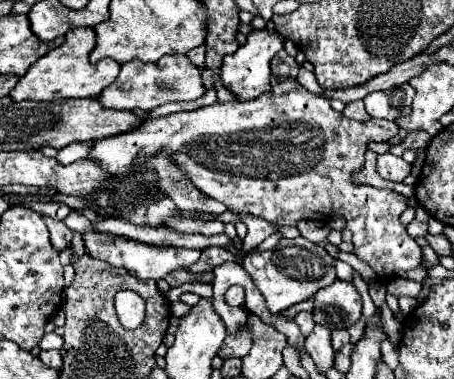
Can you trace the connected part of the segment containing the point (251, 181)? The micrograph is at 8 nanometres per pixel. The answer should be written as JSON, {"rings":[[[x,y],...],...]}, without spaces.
{"rings":[[[271,77],[271,91],[253,101],[213,103],[189,113],[147,119],[137,131],[95,141],[85,159],[97,163],[109,175],[135,177],[139,173],[139,167],[145,167],[145,161],[165,153],[197,189],[225,203],[229,211],[263,217],[277,225],[295,225],[299,219],[325,221],[333,215],[343,215],[347,219],[347,229],[353,233],[355,255],[375,271],[381,283],[387,283],[401,271],[421,265],[421,247],[407,235],[405,227],[399,223],[401,213],[407,209],[407,197],[391,189],[355,185],[351,181],[351,173],[363,167],[363,155],[369,141],[389,141],[397,133],[399,127],[395,121],[351,121],[343,113],[337,113],[331,107],[329,99],[309,93],[303,85],[297,83],[297,79]]]}

